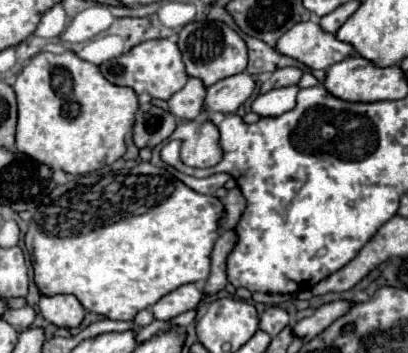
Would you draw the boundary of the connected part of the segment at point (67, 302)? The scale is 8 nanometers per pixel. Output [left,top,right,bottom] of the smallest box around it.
[41,296,85,328]

